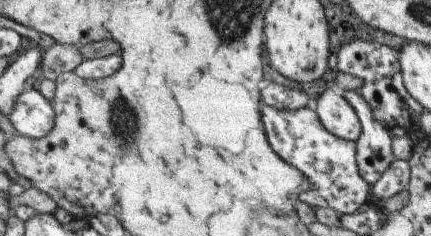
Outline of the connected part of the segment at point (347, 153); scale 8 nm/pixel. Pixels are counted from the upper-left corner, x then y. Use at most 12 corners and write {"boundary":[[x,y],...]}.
{"boundary":[[262,104],[273,152],[313,183],[299,200],[346,216],[372,199],[356,143],[314,106]]}

